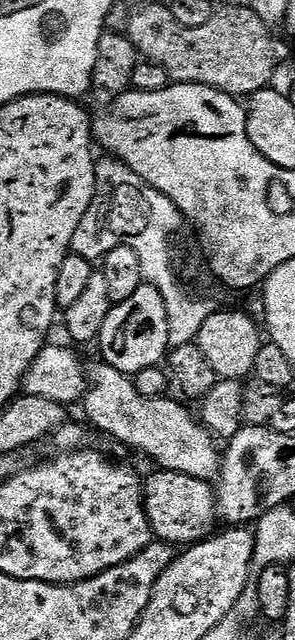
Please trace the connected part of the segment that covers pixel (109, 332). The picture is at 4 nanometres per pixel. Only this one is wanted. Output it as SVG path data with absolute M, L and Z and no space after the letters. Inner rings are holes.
M144 285L141 289L137 289L137 293L133 293L133 297L129 297L129 301L121 301L112 306L99 334L98 347L103 354L100 355L102 362L108 363L110 367L128 377L134 377L141 369L160 366L166 360L169 350L169 317L158 286Z

